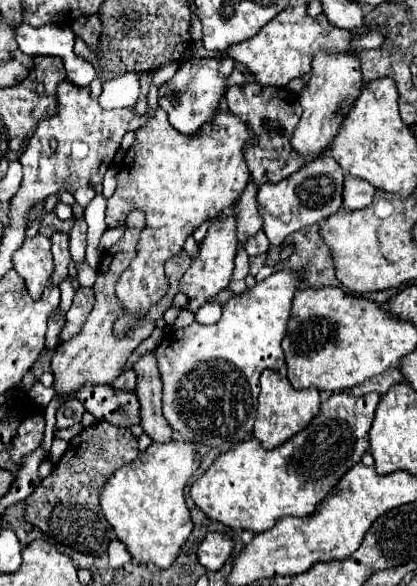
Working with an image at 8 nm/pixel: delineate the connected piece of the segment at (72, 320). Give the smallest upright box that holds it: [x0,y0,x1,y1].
[60,287,94,341]

